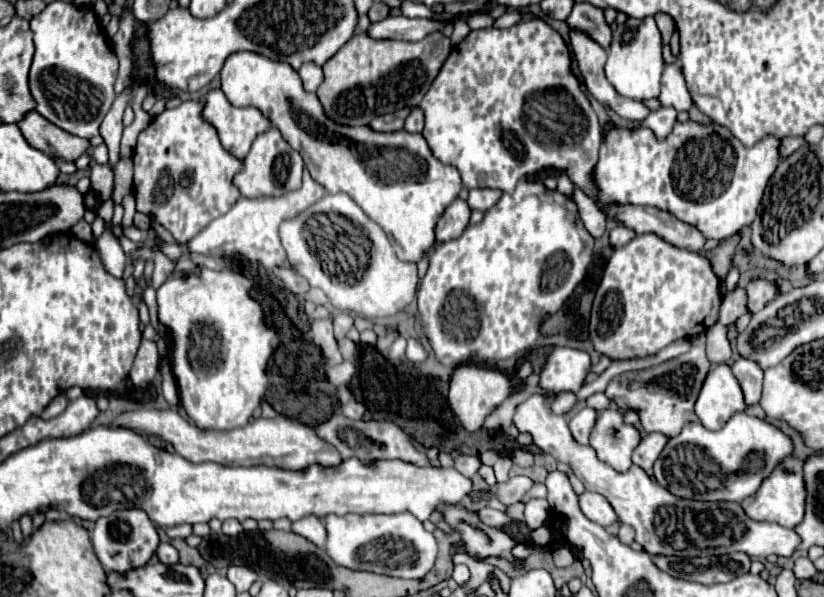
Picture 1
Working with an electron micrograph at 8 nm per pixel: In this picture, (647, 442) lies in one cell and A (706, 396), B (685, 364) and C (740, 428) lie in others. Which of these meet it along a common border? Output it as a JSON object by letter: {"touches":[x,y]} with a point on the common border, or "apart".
{"A":"apart","B":{"touches":[660,433]},"C":{"touches":[659,454]}}

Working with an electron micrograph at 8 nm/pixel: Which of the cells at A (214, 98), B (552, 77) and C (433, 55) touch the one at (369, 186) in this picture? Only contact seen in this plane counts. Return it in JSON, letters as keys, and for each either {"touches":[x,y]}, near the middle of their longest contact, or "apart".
{"A":{"touches":[245,106]},"B":{"touches":[443,162]},"C":{"touches":[332,118]}}

